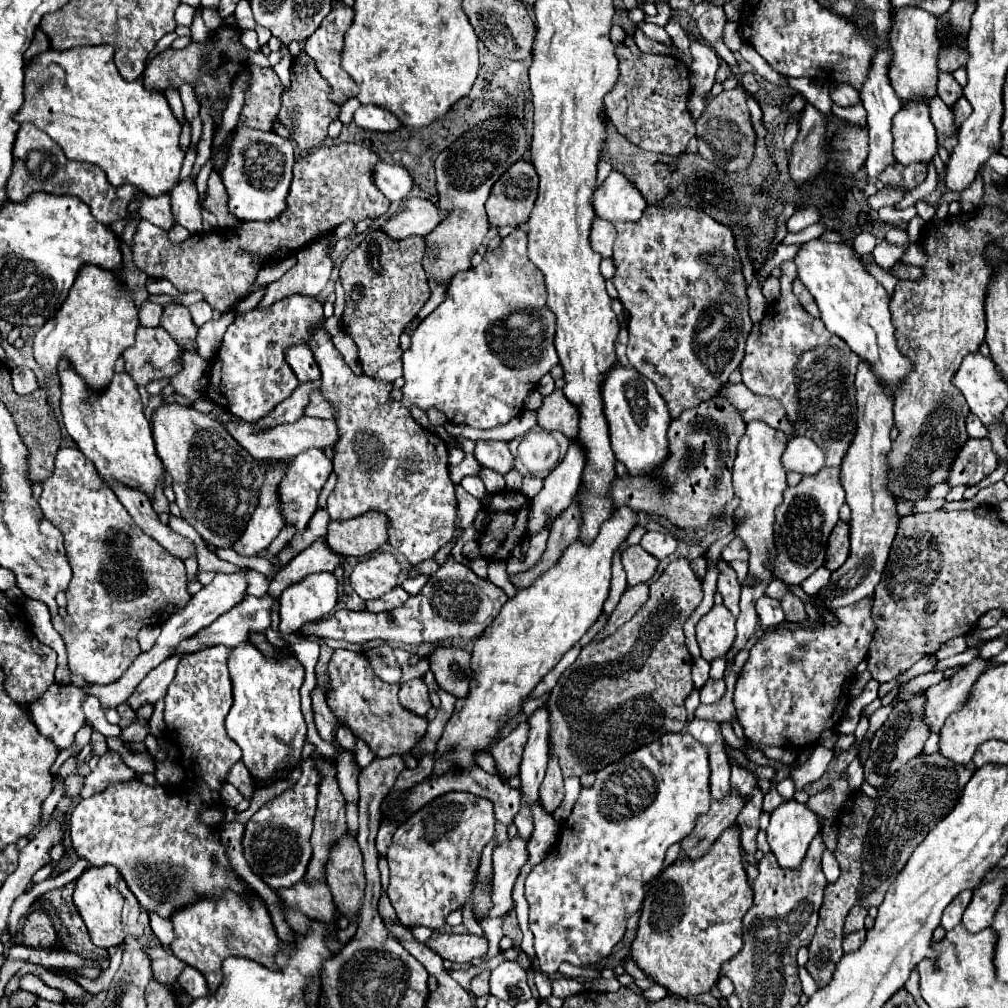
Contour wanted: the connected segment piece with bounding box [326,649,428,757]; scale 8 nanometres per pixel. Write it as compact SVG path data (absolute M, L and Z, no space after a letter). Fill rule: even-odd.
M336 649L330 663L330 691L326 693L326 701L330 711L346 723L358 739L362 739L376 757L390 757L390 755L404 755L408 753L416 741L426 733L428 721L426 717L418 717L404 709L398 701L398 683L386 683L374 675L370 659L366 653L350 651L350 649Z

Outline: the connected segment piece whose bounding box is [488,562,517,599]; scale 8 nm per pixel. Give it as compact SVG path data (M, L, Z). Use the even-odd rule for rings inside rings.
M490 562L488 567L488 579L503 589L509 599L516 595L517 589L509 580L505 562Z

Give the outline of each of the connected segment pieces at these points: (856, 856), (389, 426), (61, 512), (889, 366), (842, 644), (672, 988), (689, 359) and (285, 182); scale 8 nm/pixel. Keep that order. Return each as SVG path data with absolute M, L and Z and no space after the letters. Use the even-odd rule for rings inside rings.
M942 753L918 755L878 787L878 797L870 799L862 791L854 791L850 799L846 799L836 817L838 845L834 851L842 873L836 883L828 883L824 889L816 935L808 947L810 961L806 969L816 979L818 987L824 987L832 979L832 973L844 955L842 927L850 909L870 909L882 903L890 883L894 883L896 875L904 869L914 849L924 841L928 831L952 811L974 769L974 763L954 763L948 757L942 757ZM920 793L926 797L922 803L918 803Z
M318 327L308 343L312 349L320 371L322 371L322 393L338 405L338 431L342 433L342 445L334 451L334 473L338 475L336 487L328 497L330 519L350 519L366 511L382 511L390 519L390 539L388 543L400 551L412 565L418 565L424 559L430 559L438 553L442 545L452 539L454 521L456 521L456 495L454 483L448 473L448 445L428 429L422 429L408 409L402 409L398 401L390 399L392 385L388 381L370 379L366 375L358 377L344 363L342 355L334 349L330 335Z
M60 449L60 451L58 451L54 475L52 475L46 483L42 483L42 489L44 489L44 491L42 491L40 499L38 499L38 505L40 505L40 509L42 509L42 513L44 513L44 517L46 517L52 525L56 525L56 527L62 531L62 535L64 535L64 547L66 547L66 555L68 555L68 563L70 563L70 567L72 567L72 571L74 571L72 581L70 581L70 585L68 585L68 589L66 589L66 597L68 597L66 609L68 609L68 615L66 615L64 619L52 617L54 629L62 635L62 639L64 639L64 643L66 643L66 649L68 649L68 665L70 665L70 671L72 671L72 673L80 675L80 677L82 677L86 683L90 683L90 685L94 685L94 683L96 683L96 685L114 683L114 681L118 681L118 679L124 675L124 671L130 667L130 663L140 655L140 645L138 645L138 639L136 639L138 631L140 631L144 625L158 625L158 623L162 623L162 621L168 619L174 611L180 611L180 609L184 609L184 607L190 603L192 595L188 593L188 587L186 587L186 585L188 585L188 577L186 577L184 561L182 561L180 557L174 557L170 551L166 551L158 541L154 541L152 537L148 537L148 535L134 523L134 519L132 519L130 513L124 509L124 505L118 501L118 497L112 493L112 489L106 487L106 485L102 483L102 477L98 477L98 471L94 469L94 463L92 463L90 459L86 459L84 453L82 453L80 449Z
M816 237L798 249L794 263L798 267L800 281L814 295L820 307L826 329L842 337L858 357L866 359L880 381L888 387L888 393L894 393L896 385L908 375L912 365L896 347L888 309L890 297L886 289L866 271L854 247L844 241L826 243Z
M872 599L858 601L858 605L850 605L846 609L834 609L832 613L840 619L836 627L830 627L822 621L818 631L772 631L764 633L756 645L750 649L750 657L742 667L742 673L736 683L734 691L734 705L740 725L754 749L764 745L778 745L778 747L806 747L814 745L822 731L836 729L842 713L848 703L848 689L856 677L856 667L860 661L866 659L868 645L874 635L874 621L870 617Z
M734 823L714 841L706 855L700 859L678 859L652 881L642 903L636 939L632 941L632 959L672 995L688 997L710 991L710 987L718 981L722 963L742 949L742 917L750 909L752 897L754 891L746 877L744 853L740 847L740 827Z
M648 205L638 221L616 223L616 231L616 273L612 281L624 309L630 315L628 361L638 373L656 383L658 393L670 409L670 417L674 419L682 411L698 407L702 401L714 397L714 393L718 393L720 385L728 381L730 373L742 363L744 357L744 343L750 335L752 321L748 317L746 283L732 229L706 215L702 209Z
M240 123L232 133L228 157L220 169L224 187L228 191L228 209L238 219L246 221L270 221L286 209L286 195L292 181L292 167L296 163L294 145L272 131L252 129Z

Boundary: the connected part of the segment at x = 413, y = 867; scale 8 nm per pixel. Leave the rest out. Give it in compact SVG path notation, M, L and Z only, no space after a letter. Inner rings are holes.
M452 791L430 801L430 805L424 805L424 809L414 813L414 817L406 821L406 825L400 825L388 849L388 865L390 865L388 897L392 901L392 907L396 909L398 921L404 927L424 925L432 931L442 931L442 927L446 927L446 917L452 911L462 909L462 903L468 899L468 895L476 885L476 873L482 849L494 837L494 823L496 823L494 803L490 799L464 791Z

